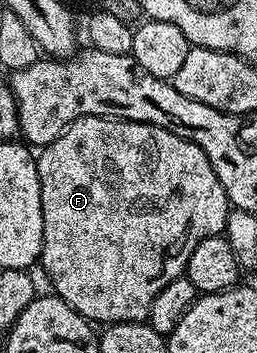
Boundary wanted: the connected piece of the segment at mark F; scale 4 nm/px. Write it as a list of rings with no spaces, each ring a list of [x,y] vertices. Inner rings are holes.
[[[79,117],[62,131],[62,135],[58,135],[58,139],[39,150],[36,166],[42,195],[42,251],[39,264],[44,265],[45,275],[52,280],[51,292],[92,323],[147,322],[152,300],[158,295],[158,291],[162,291],[166,283],[174,283],[174,279],[185,276],[194,247],[198,247],[202,239],[221,236],[227,227],[230,212],[228,196],[222,183],[218,183],[218,175],[214,175],[212,160],[206,155],[206,151],[157,125],[118,121],[114,117]]]

